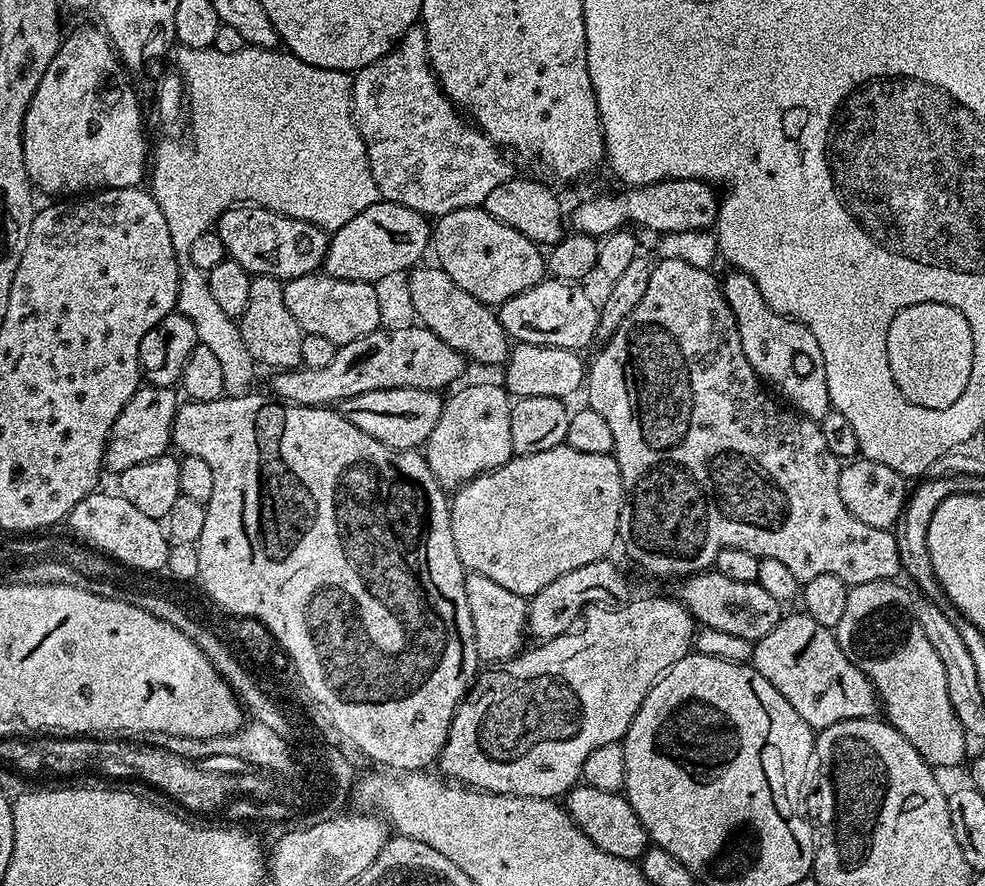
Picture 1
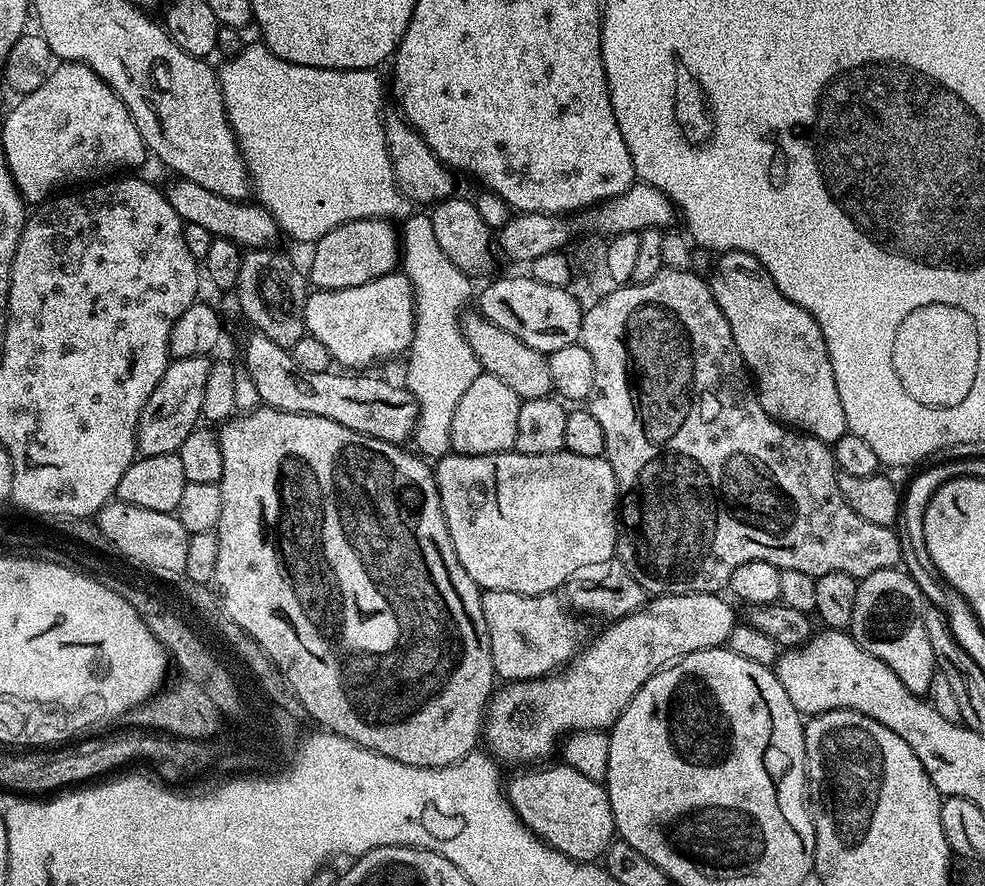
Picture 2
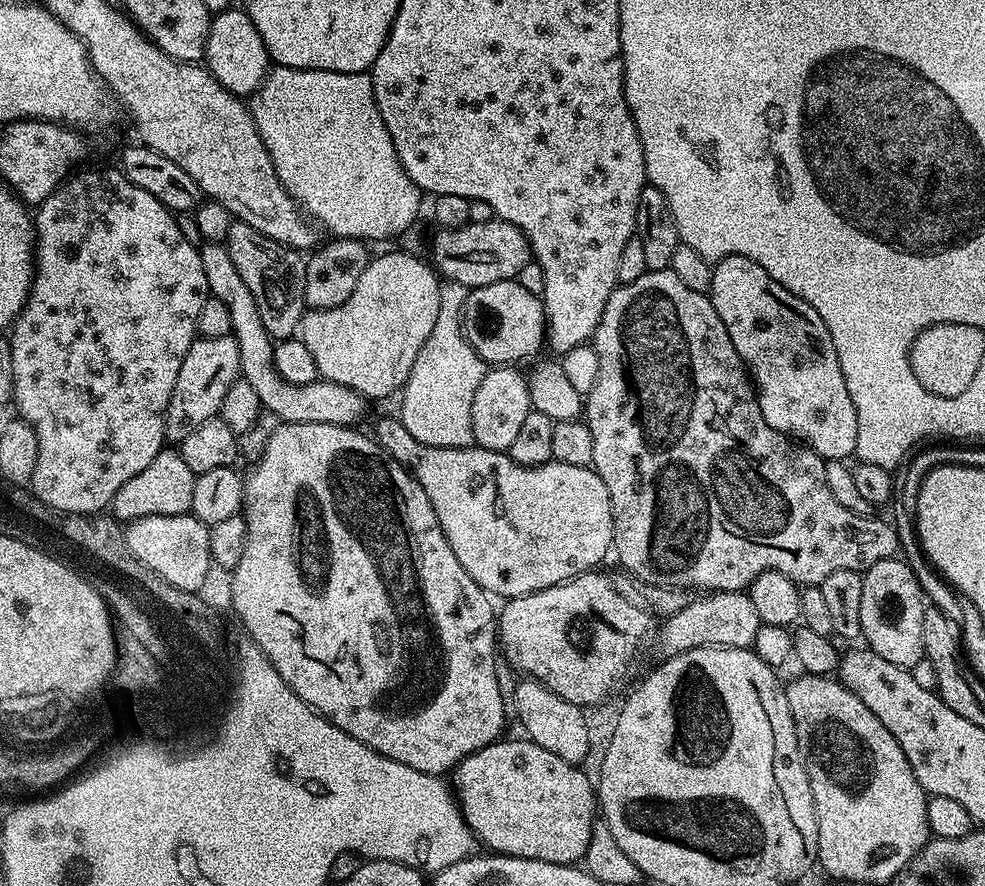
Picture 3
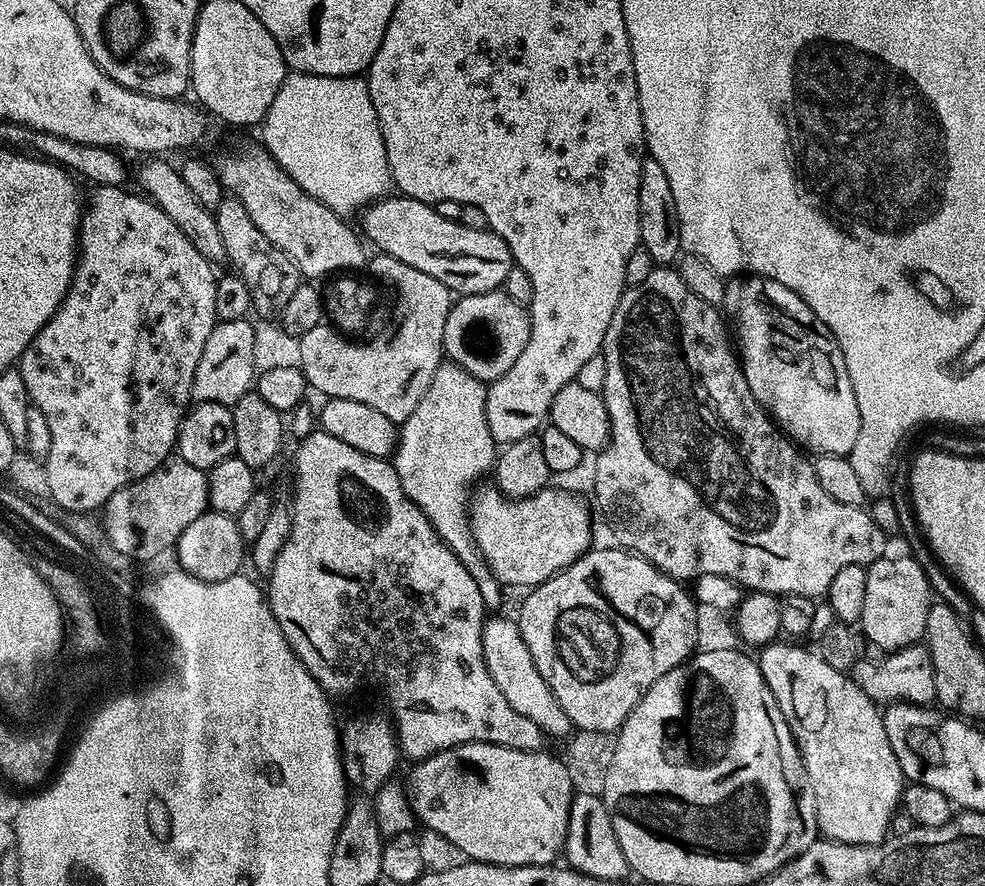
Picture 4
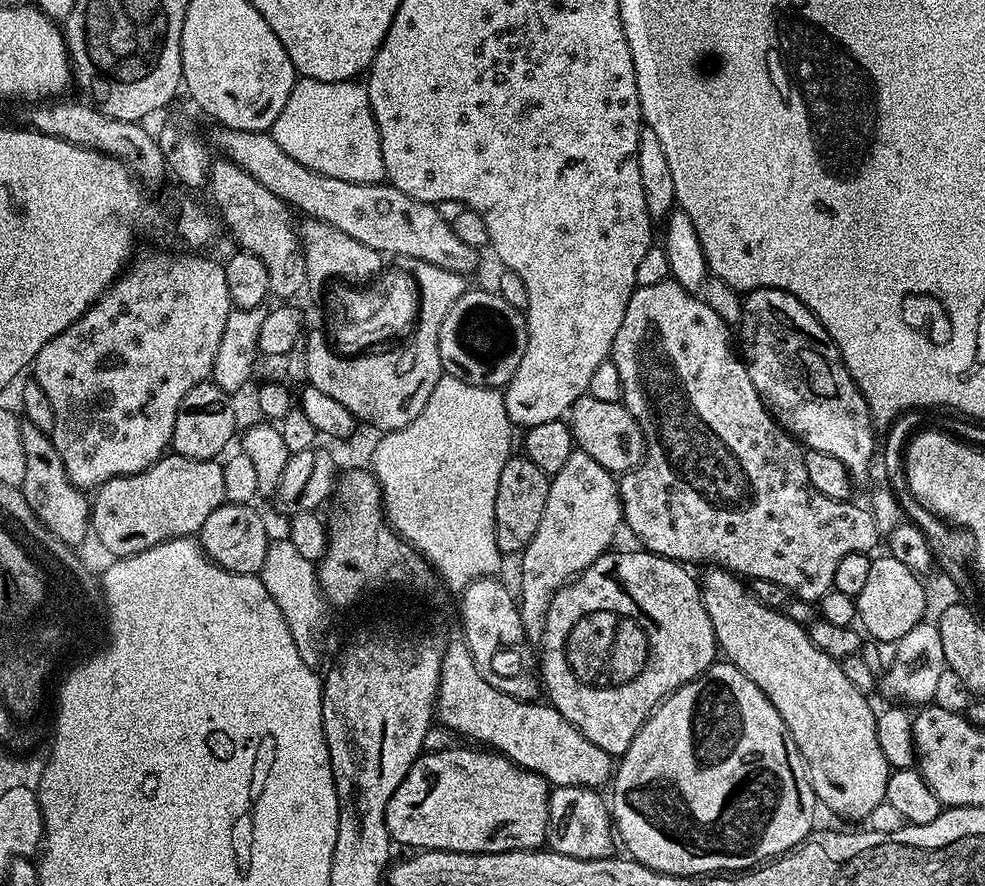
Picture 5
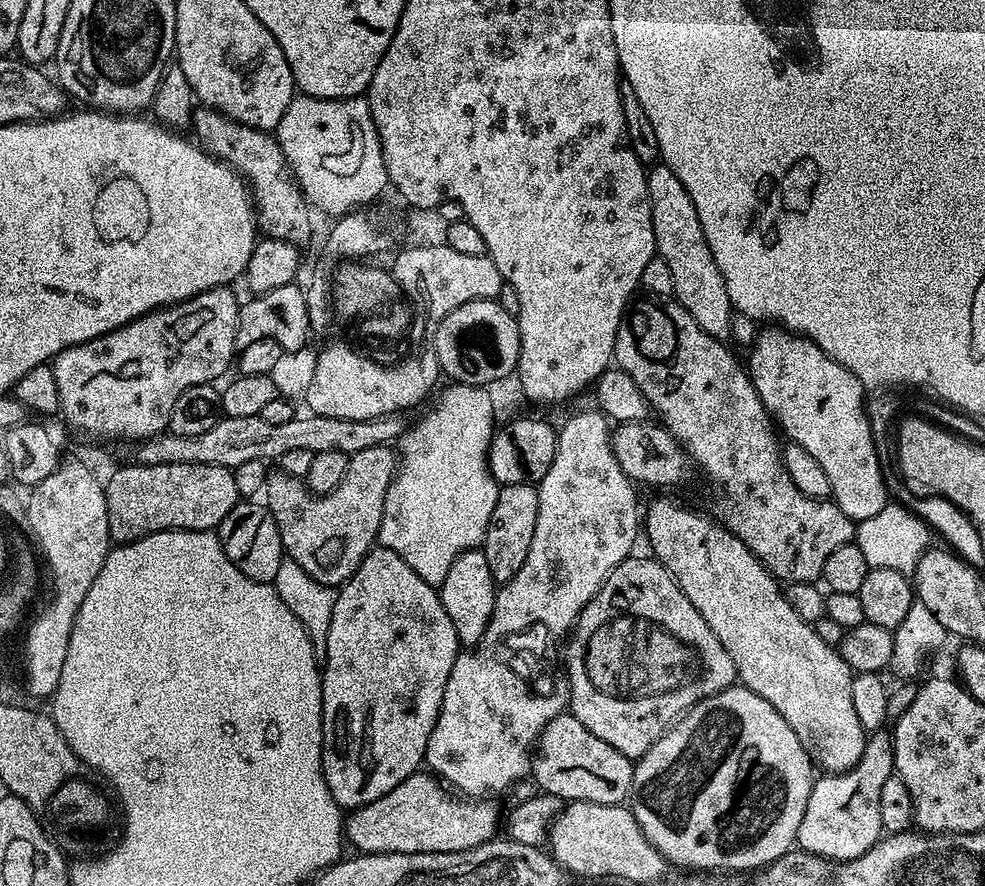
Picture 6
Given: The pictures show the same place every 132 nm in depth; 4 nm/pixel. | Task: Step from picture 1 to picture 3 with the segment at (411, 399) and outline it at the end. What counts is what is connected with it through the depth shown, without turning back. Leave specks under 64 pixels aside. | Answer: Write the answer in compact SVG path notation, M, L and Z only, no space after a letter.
M204 242L200 244L199 249L202 271L206 273L210 295L222 298L222 302L226 302L226 310L230 310L232 337L238 342L240 375L243 380L250 382L250 386L254 386L261 409L273 412L280 422L286 424L359 425L359 420L367 414L370 404L365 396L350 390L350 386L338 386L338 382L322 379L310 382L306 386L294 386L294 382L286 382L278 374L272 361L273 337L269 336L266 326L262 326L258 302L254 302L250 286L242 282L242 274L238 274L234 258L230 258L227 247L220 242Z

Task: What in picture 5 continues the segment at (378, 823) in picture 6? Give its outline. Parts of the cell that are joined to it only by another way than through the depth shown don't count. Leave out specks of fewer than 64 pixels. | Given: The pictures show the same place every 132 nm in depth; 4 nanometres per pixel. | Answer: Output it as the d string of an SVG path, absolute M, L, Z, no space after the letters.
M444 748L441 752L431 752L431 750L428 750L416 759L414 766L410 766L406 778L402 778L398 790L394 790L394 794L386 806L384 821L388 827L389 837L395 843L397 840L398 843L412 848L408 850L435 850L437 852L531 852L543 849L548 839L548 793L550 791L548 781L543 780L537 772L528 772L525 768L520 768L495 751L472 748Z

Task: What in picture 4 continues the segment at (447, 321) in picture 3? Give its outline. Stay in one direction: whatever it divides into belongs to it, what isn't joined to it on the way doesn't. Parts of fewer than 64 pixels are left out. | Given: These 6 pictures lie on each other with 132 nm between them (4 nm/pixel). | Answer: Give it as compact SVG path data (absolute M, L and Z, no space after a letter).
M442 362L422 394L422 402L414 414L398 428L398 443L390 463L402 482L408 500L426 514L444 545L470 570L470 578L478 582L485 605L496 608L503 602L502 585L484 560L480 547L472 537L470 501L474 489L484 475L493 471L498 455L496 439L486 426L485 381L474 378L462 366Z

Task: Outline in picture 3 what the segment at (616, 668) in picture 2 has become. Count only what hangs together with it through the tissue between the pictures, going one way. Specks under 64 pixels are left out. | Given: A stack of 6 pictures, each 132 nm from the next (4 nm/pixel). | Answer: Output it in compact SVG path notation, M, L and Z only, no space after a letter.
M747 591L714 592L694 598L686 610L667 617L660 628L661 657L676 656L692 648L752 648L761 626Z

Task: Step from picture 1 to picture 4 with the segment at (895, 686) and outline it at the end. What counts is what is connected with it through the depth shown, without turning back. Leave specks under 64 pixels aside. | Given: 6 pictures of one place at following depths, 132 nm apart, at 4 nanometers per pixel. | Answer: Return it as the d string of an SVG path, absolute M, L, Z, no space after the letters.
M885 554L867 565L867 570L866 602L862 605L859 627L864 628L869 642L885 648L883 651L888 654L921 643L926 630L926 614L934 603L934 593L922 566L918 566L911 554Z

